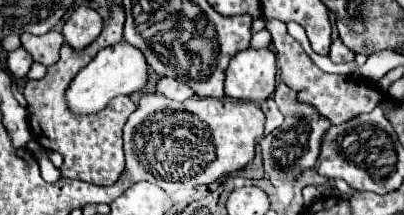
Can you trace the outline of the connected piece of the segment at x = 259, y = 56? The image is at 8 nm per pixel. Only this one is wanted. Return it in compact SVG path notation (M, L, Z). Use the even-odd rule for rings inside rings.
M270 47L238 51L226 69L226 97L266 101L276 87L276 53Z

